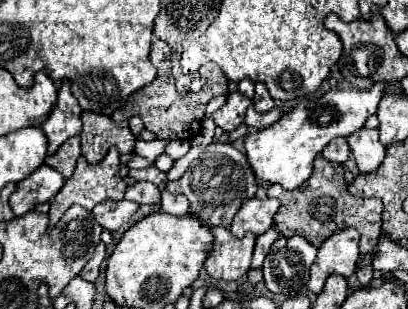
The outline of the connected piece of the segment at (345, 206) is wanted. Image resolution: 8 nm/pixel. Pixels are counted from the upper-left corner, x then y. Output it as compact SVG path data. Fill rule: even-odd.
M318 156L314 160L312 176L302 186L298 186L296 190L284 190L280 184L272 184L268 188L268 196L280 200L280 210L274 216L274 224L282 236L298 234L306 238L312 246L320 248L330 234L352 226L360 232L360 254L368 254L378 246L378 238L382 230L382 202L380 198L352 196L344 180L342 164Z

